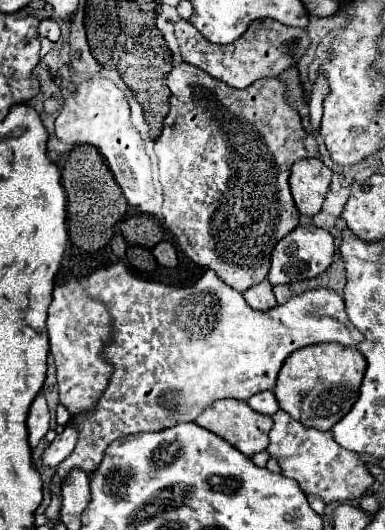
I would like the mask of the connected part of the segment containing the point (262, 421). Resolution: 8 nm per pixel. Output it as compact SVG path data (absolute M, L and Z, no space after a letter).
M218 400L196 418L196 424L218 434L220 438L224 438L226 442L230 442L234 448L238 448L242 454L250 458L268 448L268 432L272 428L272 416L258 414L246 402L240 400Z

